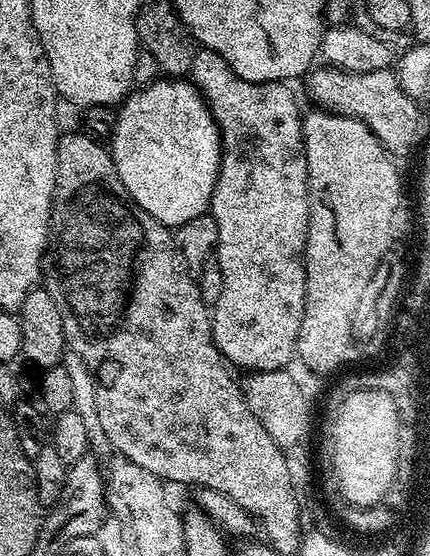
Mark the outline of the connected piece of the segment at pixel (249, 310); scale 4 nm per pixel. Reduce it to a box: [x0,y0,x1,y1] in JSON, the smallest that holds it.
[188,47,309,374]

